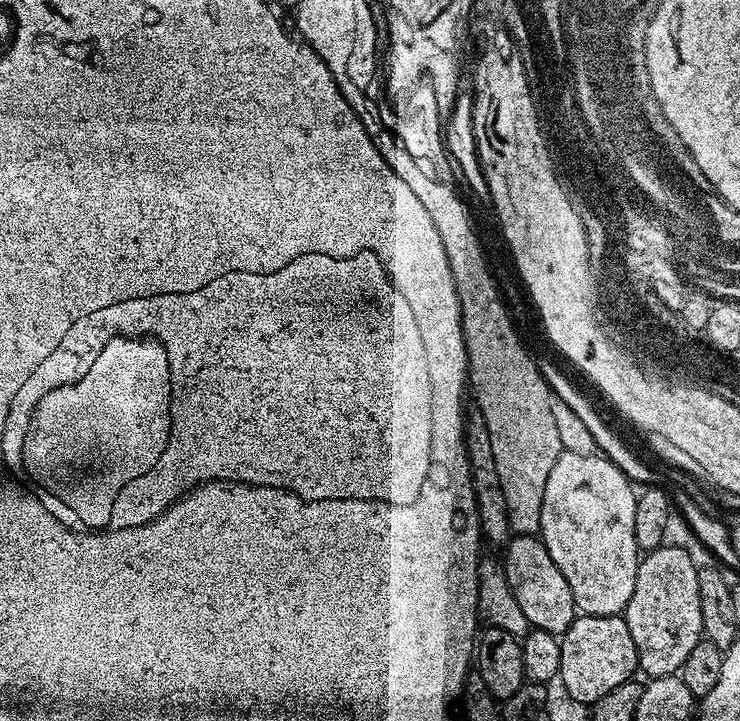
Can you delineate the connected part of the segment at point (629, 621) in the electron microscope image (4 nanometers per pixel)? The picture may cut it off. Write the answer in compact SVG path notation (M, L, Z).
M672 542L655 548L653 552L643 553L640 557L638 574L634 578L634 594L630 594L630 602L624 607L622 615L626 626L630 626L630 638L634 638L638 654L638 668L641 673L645 672L645 677L677 675L690 650L694 650L694 646L698 646L704 636L697 567L697 561L686 549L678 548Z

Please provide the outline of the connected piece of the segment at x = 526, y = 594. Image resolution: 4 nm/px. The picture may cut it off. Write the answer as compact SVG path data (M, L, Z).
M513 535L503 549L504 562L502 571L510 592L523 613L526 614L529 625L538 630L546 630L557 638L575 622L578 615L574 594L570 594L570 585L558 566L554 566L554 558L550 558L550 550L546 550L544 541L539 535Z

